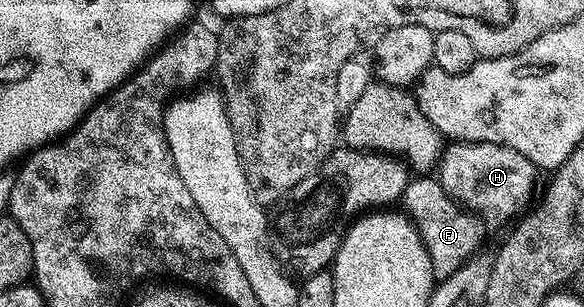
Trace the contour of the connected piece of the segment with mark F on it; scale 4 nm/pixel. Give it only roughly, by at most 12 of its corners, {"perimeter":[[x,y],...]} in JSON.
{"perimeter":[[434,175],[408,179],[401,208],[436,277],[480,251],[484,221]]}

